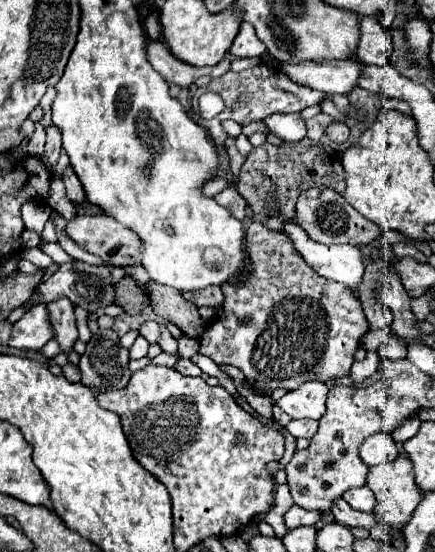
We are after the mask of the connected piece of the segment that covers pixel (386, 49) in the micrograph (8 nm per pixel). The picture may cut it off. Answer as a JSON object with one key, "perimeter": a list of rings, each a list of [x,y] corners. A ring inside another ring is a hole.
{"perimeter":[[[364,16],[360,18],[360,44],[356,50],[356,56],[362,58],[366,64],[374,66],[386,66],[388,58],[392,54],[392,40],[382,28],[380,20],[374,16]]]}

